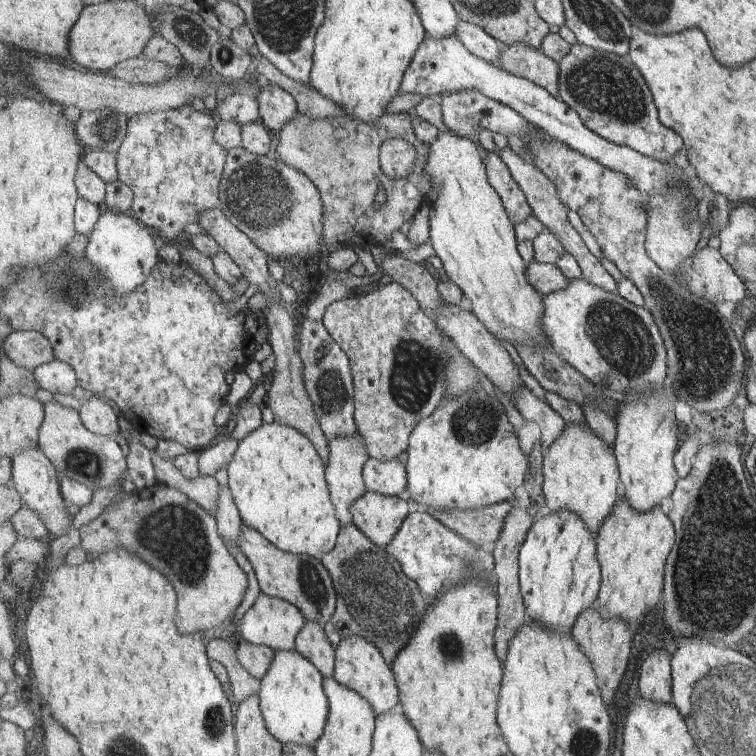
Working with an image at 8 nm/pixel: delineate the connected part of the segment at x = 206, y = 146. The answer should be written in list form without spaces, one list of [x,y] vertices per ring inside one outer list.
[[[192,104],[176,109],[139,113],[129,118],[126,139],[116,154],[120,178],[136,194],[132,206],[134,216],[168,242],[177,243],[186,237],[183,228],[187,224],[197,223],[201,212],[220,204],[220,184],[226,170],[228,149],[214,139],[218,121],[214,113],[201,112]]]

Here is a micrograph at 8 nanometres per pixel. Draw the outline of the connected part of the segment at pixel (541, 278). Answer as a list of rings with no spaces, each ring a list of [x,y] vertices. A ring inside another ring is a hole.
[[[537,260],[527,264],[526,277],[529,284],[532,284],[541,295],[548,295],[569,284],[569,280],[563,276],[563,272],[555,264]]]

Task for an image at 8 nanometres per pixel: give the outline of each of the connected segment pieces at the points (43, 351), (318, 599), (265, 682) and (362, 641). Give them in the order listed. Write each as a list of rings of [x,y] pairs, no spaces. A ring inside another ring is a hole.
[[[15,329],[5,338],[7,358],[15,366],[35,370],[42,364],[52,363],[56,358],[54,346],[43,333]]]
[[[245,524],[242,526],[241,538],[238,542],[240,543],[240,550],[245,554],[255,570],[261,592],[297,605],[297,608],[303,611],[309,621],[317,621],[325,626],[329,620],[332,620],[338,606],[338,592],[334,587],[332,574],[327,570],[321,559],[311,555],[285,552],[277,548],[270,540],[267,540],[267,537],[263,536],[262,532]]]
[[[296,648],[290,651],[277,649],[274,659],[262,678],[260,704],[267,728],[283,744],[297,743],[313,748],[325,730],[330,700],[323,688],[322,672]]]
[[[353,635],[341,639],[336,648],[336,669],[334,677],[349,688],[360,692],[374,706],[377,715],[401,706],[400,690],[391,664],[381,649],[364,636]]]

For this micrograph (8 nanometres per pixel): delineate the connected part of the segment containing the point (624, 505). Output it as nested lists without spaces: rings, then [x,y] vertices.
[[[621,495],[614,511],[607,520],[602,522],[598,534],[598,559],[602,564],[602,587],[599,598],[594,606],[606,619],[621,617],[629,624],[635,621],[643,622],[641,618],[649,610],[660,613],[662,609],[662,594],[666,579],[666,562],[670,558],[671,551],[675,546],[677,535],[673,521],[668,514],[657,505],[650,511],[638,511],[627,499]]]

